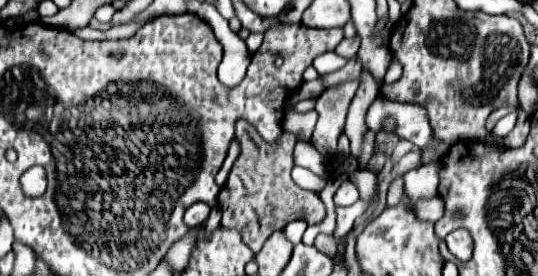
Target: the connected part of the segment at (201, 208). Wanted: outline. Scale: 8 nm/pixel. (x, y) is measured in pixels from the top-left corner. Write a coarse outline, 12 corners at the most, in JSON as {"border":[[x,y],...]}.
{"border":[[198,202],[186,209],[188,227],[204,223],[210,215],[210,205]]}

